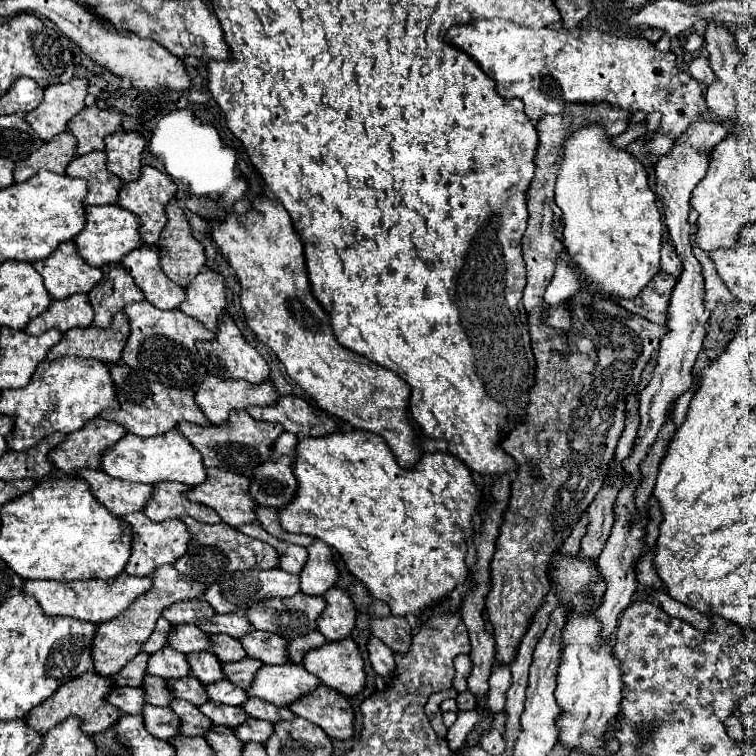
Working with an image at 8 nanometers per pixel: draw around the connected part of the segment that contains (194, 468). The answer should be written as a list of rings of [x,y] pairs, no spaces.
[[[177,429],[167,431],[159,437],[139,437],[139,435],[125,435],[119,439],[113,447],[105,449],[101,455],[101,471],[115,477],[115,479],[127,479],[135,483],[157,483],[157,481],[177,481],[185,485],[199,485],[205,481],[205,467],[201,461],[201,455],[177,433]]]

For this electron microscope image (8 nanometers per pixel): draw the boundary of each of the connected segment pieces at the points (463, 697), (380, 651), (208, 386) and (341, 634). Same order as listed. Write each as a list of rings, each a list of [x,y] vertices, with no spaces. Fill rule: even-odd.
[[[463,691],[463,693],[459,693],[459,697],[457,697],[457,705],[459,705],[461,711],[475,709],[475,707],[477,707],[477,697],[475,697],[471,691]]]
[[[369,637],[367,639],[367,649],[369,649],[369,661],[371,661],[373,669],[385,681],[389,681],[389,677],[393,677],[393,669],[395,669],[393,651],[383,641],[379,641],[377,637]]]
[[[207,375],[195,391],[195,403],[213,425],[225,423],[233,409],[247,409],[249,405],[271,405],[279,393],[269,381],[249,383],[241,379],[219,379]]]
[[[331,587],[323,599],[327,601],[327,607],[317,619],[317,629],[327,641],[339,641],[345,639],[353,627],[355,627],[355,607],[349,599],[349,593],[343,589]]]

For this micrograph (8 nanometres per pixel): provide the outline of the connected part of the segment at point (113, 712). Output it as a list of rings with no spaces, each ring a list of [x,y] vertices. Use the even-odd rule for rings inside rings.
[[[93,671],[75,677],[73,681],[69,681],[69,685],[63,685],[53,697],[49,697],[47,701],[43,701],[41,705],[37,705],[37,709],[31,709],[27,715],[27,723],[31,729],[35,729],[37,733],[47,733],[51,727],[63,723],[67,717],[77,717],[81,719],[81,729],[87,735],[95,735],[101,733],[105,729],[109,729],[111,725],[117,723],[117,717],[121,713],[117,713],[117,709],[113,709],[111,705],[105,705],[105,693],[109,691],[109,687],[113,687],[111,679],[105,679]]]

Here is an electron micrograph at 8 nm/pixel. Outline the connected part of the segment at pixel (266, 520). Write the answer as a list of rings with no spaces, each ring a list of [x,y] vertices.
[[[257,507],[257,509],[255,509],[255,515],[257,515],[259,525],[261,525],[267,533],[273,533],[273,537],[277,537],[277,539],[281,539],[281,541],[295,543],[295,545],[301,545],[301,547],[309,547],[309,545],[313,543],[311,537],[291,535],[291,533],[287,533],[285,529],[281,529],[281,525],[279,525],[279,511],[273,509],[273,507]]]

